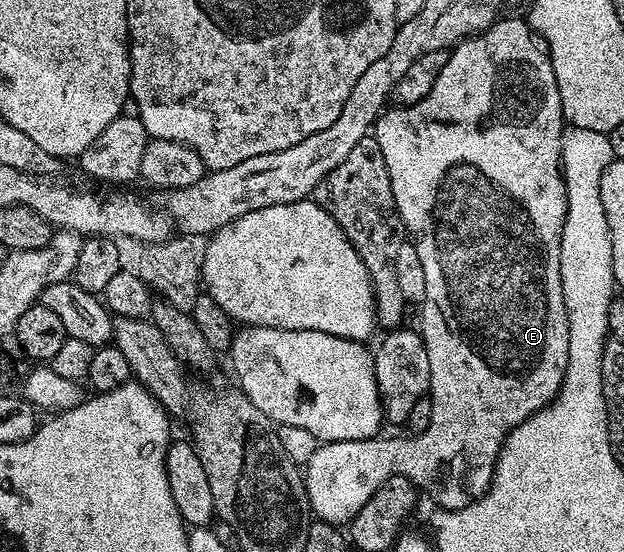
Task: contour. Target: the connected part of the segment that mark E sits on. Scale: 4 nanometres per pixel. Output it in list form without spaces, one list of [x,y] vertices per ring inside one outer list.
[[[498,18],[496,22],[490,24],[488,28],[480,34],[475,34],[470,38],[462,39],[457,46],[449,51],[449,60],[447,65],[443,65],[443,73],[439,73],[439,77],[435,81],[435,85],[431,89],[431,93],[427,93],[427,97],[423,97],[423,101],[419,101],[410,107],[400,105],[394,106],[392,109],[386,110],[384,114],[378,118],[375,124],[375,137],[379,141],[379,149],[383,149],[383,161],[387,161],[387,173],[391,177],[391,189],[395,197],[395,205],[397,212],[401,214],[401,226],[404,234],[415,245],[415,249],[419,253],[419,261],[423,264],[423,278],[427,281],[427,297],[425,302],[420,304],[421,324],[419,330],[421,339],[427,345],[427,361],[431,365],[431,381],[429,382],[429,393],[427,398],[431,401],[431,425],[427,425],[427,429],[423,429],[423,433],[418,435],[410,434],[409,439],[401,439],[398,443],[388,443],[382,437],[374,437],[372,439],[360,439],[359,441],[335,441],[334,443],[321,443],[315,449],[315,453],[311,456],[311,461],[303,464],[303,478],[305,480],[305,496],[309,498],[309,510],[320,522],[332,523],[334,525],[348,525],[355,517],[355,513],[359,513],[359,509],[363,509],[363,505],[367,505],[367,501],[376,491],[381,488],[384,483],[391,477],[398,475],[399,477],[407,477],[413,482],[418,492],[430,495],[437,502],[438,508],[454,511],[455,509],[463,509],[467,505],[475,502],[485,490],[488,489],[489,483],[493,480],[493,466],[497,463],[497,454],[501,451],[501,445],[506,437],[508,437],[517,426],[519,426],[527,417],[534,415],[539,409],[543,409],[556,397],[561,388],[561,382],[565,376],[567,369],[567,347],[569,346],[569,314],[563,305],[563,285],[561,284],[561,274],[559,273],[559,245],[561,244],[561,234],[563,233],[563,221],[565,220],[565,183],[563,180],[563,168],[561,165],[561,132],[563,130],[563,116],[561,114],[561,102],[559,101],[559,85],[555,81],[555,73],[553,72],[553,62],[550,61],[546,48],[543,46],[540,38],[534,31],[529,28],[528,22],[522,19]]]

